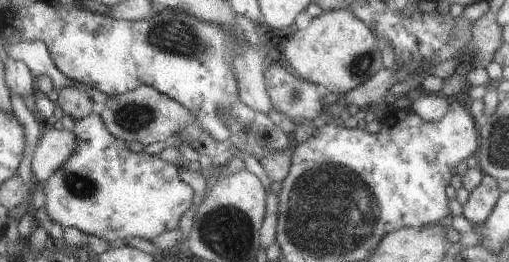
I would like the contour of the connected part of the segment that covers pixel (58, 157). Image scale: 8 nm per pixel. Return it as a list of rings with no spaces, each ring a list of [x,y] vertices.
[[[46,124],[31,157],[31,175],[35,184],[49,179],[75,153],[75,149],[77,139],[71,131]]]

